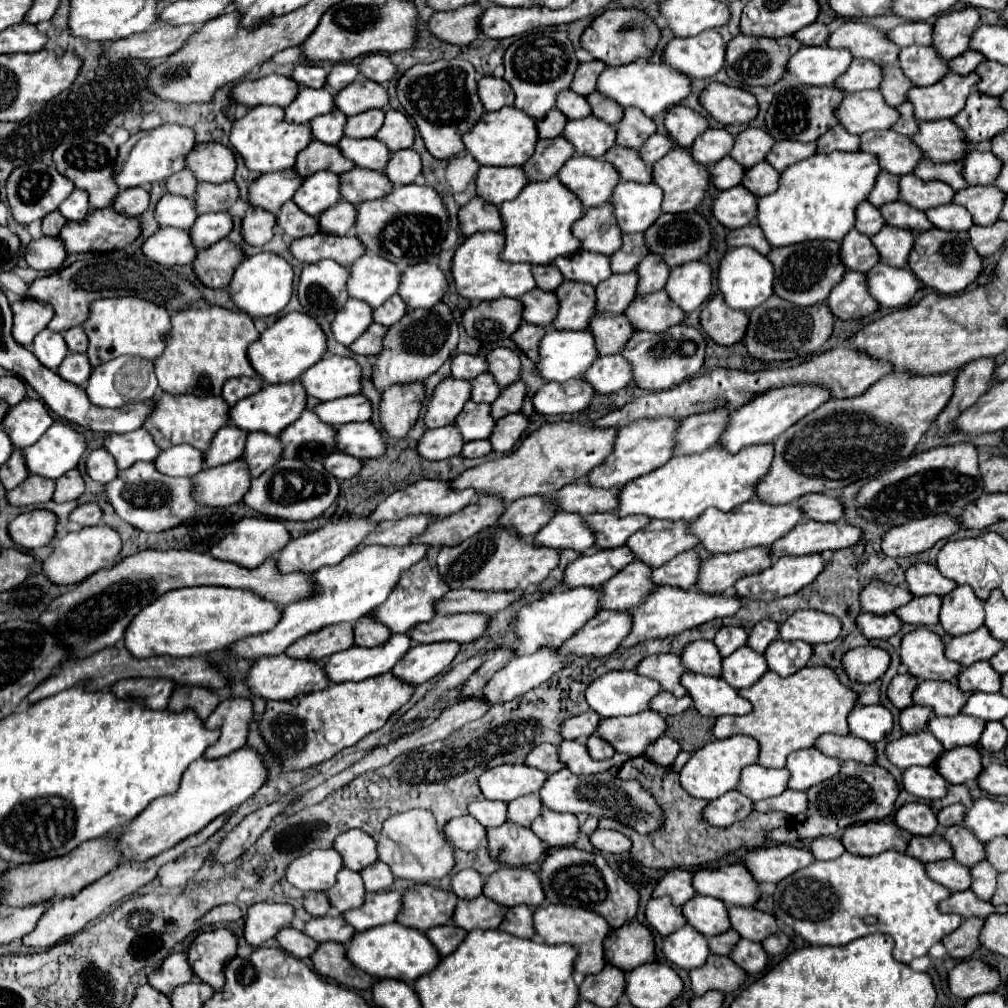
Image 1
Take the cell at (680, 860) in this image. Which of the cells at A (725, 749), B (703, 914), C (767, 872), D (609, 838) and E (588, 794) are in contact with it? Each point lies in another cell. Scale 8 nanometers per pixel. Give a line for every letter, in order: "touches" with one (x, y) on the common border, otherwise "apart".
A: touches (687, 791)
B: apart
C: touches (759, 847)
D: touches (628, 837)
E: touches (652, 795)

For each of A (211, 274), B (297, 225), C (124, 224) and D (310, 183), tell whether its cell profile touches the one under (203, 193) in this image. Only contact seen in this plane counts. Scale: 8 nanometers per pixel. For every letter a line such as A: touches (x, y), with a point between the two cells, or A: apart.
A: apart
B: apart
C: apart
D: apart

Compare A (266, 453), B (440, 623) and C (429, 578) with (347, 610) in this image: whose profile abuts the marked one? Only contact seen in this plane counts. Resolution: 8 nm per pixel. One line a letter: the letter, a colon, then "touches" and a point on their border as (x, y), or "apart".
A: apart
B: apart
C: touches (398, 582)

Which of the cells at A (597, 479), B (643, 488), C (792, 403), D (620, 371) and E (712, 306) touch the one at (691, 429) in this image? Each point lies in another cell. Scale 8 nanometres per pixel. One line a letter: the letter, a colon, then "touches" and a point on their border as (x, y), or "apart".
A: touches (674, 439)
B: touches (695, 453)
C: touches (723, 427)
D: apart
E: apart

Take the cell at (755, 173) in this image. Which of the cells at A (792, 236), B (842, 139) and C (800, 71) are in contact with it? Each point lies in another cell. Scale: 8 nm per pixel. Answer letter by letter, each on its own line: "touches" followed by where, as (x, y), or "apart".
A: touches (773, 191)
B: apart
C: apart

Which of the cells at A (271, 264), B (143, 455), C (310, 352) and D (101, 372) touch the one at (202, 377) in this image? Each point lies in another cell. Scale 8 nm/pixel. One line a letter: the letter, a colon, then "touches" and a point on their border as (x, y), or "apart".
A: touches (247, 314)
B: apart
C: touches (248, 356)
D: touches (155, 376)

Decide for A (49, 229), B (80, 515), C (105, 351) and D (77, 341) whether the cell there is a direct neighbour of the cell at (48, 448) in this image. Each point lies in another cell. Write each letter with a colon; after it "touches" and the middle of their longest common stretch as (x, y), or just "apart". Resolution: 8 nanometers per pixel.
A: apart
B: apart
C: apart
D: apart

